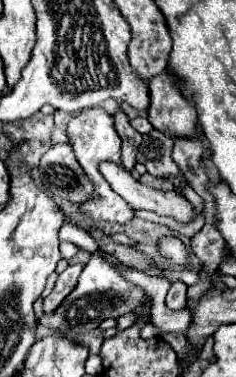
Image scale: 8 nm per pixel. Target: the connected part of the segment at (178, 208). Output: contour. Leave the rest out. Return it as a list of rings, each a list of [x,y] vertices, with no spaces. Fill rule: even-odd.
[[[111,161],[99,163],[99,173],[107,179],[111,189],[121,195],[133,209],[153,211],[157,215],[171,215],[177,221],[191,221],[193,209],[191,203],[177,195],[175,191],[159,191],[147,185],[141,185],[137,179],[131,177],[127,169],[115,165]]]

